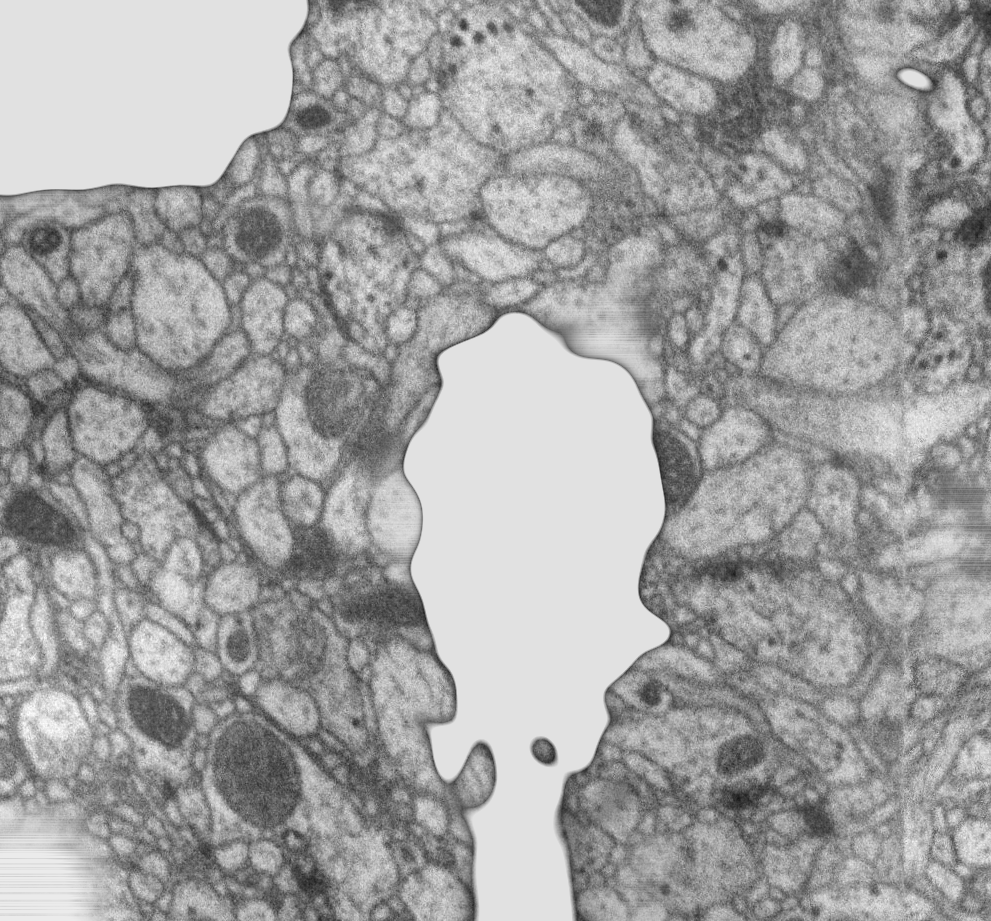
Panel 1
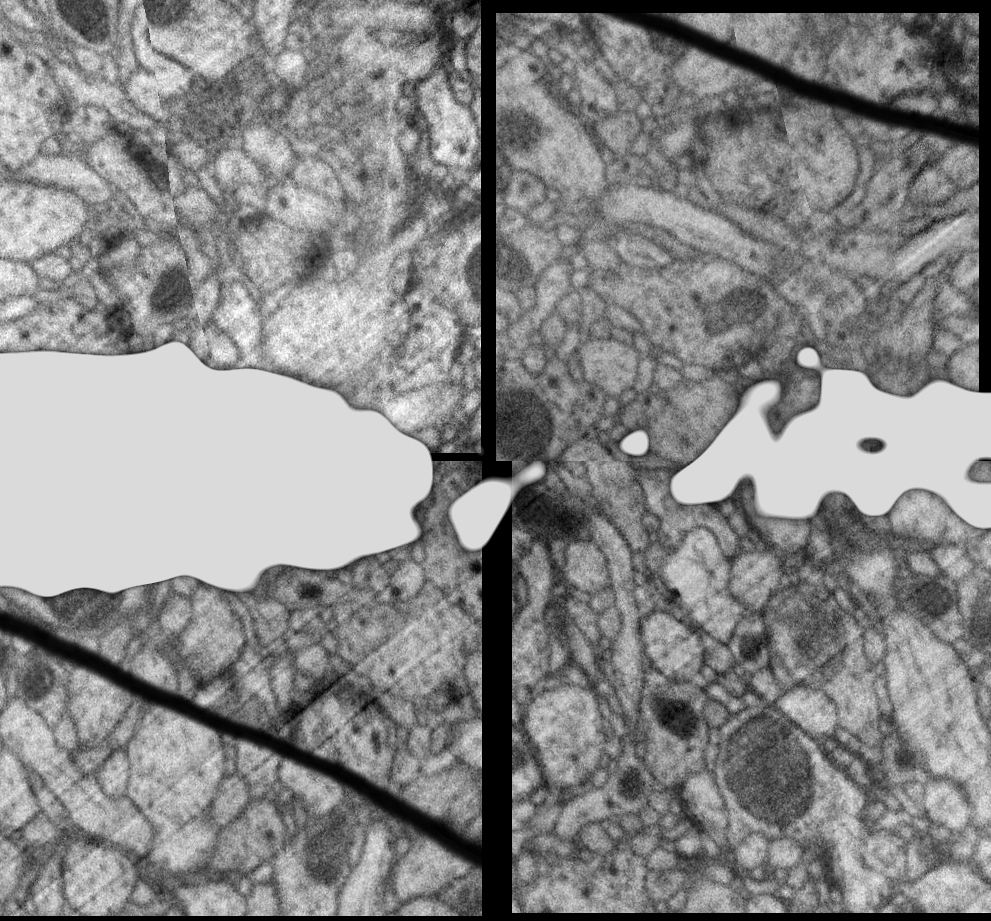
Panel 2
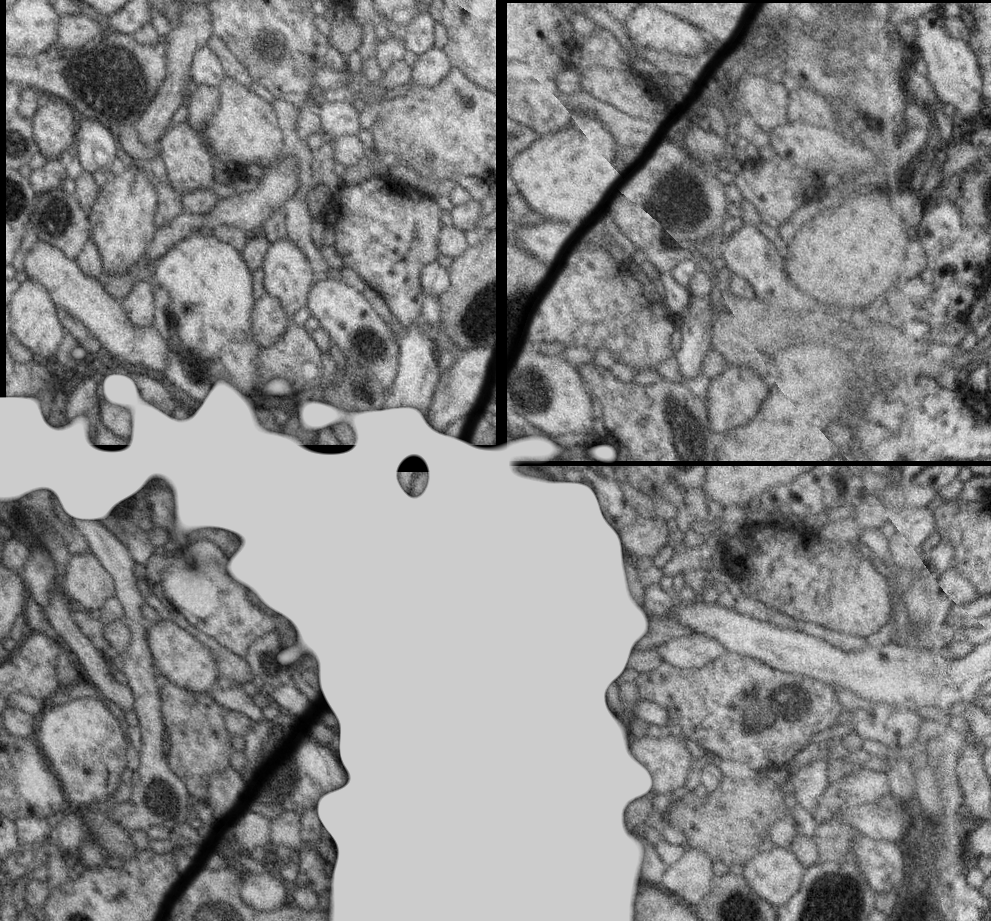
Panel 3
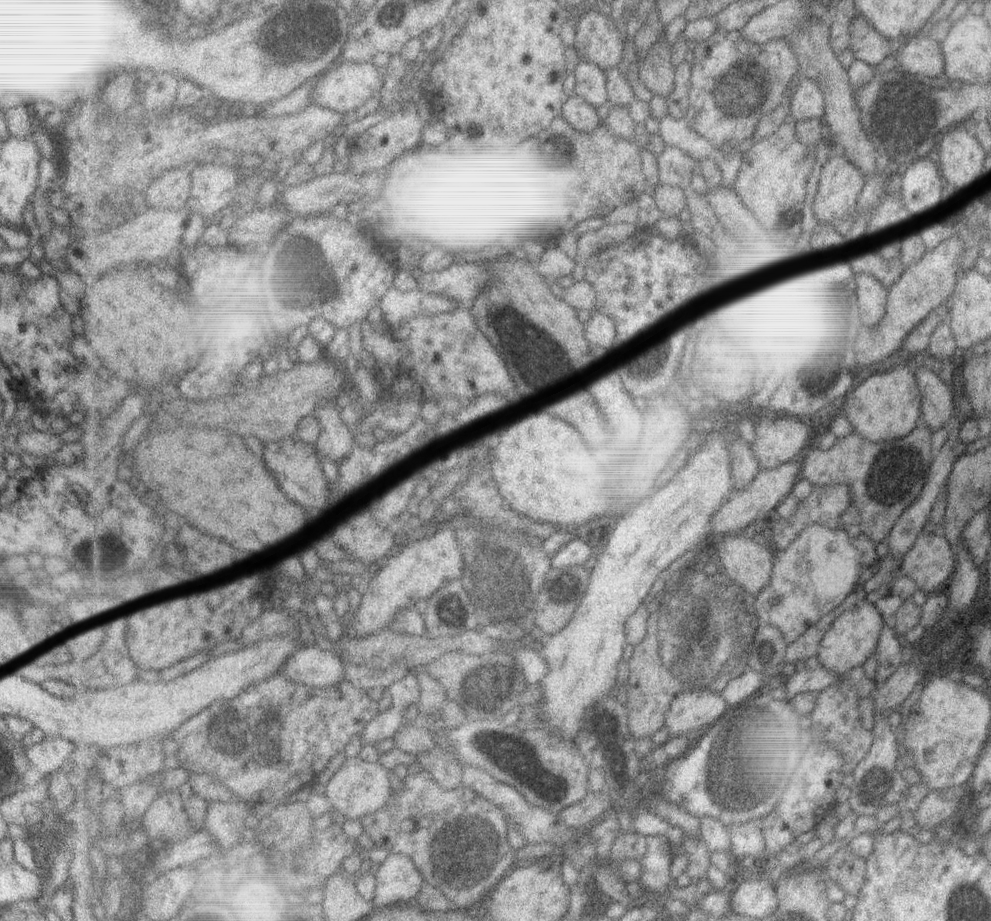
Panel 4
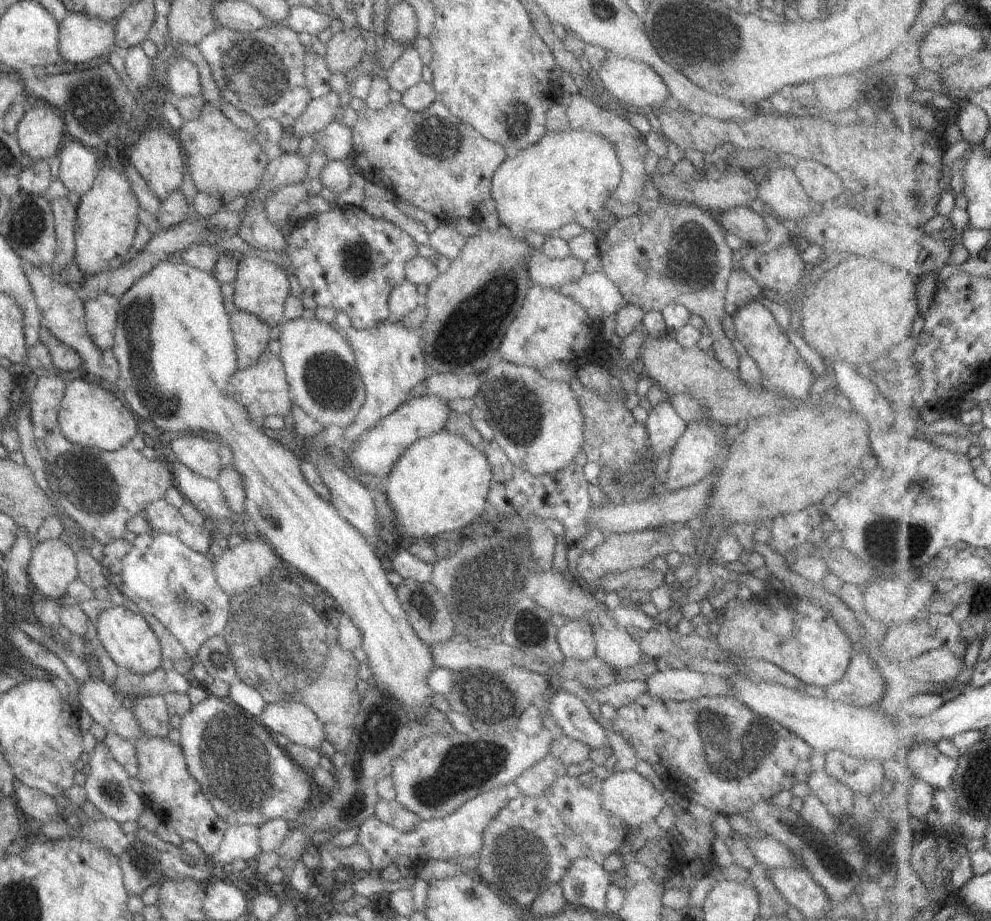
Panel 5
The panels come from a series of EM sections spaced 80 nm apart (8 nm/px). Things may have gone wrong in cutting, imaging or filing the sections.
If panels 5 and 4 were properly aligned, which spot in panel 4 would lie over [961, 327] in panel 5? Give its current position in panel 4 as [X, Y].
[33, 336]

